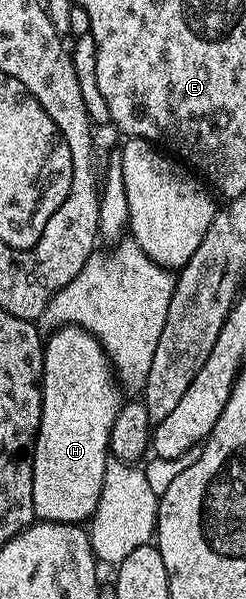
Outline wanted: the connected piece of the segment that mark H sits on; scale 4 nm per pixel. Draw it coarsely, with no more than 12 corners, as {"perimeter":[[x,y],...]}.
{"perimeter":[[46,336],[36,520],[83,525],[121,387],[105,349]]}

